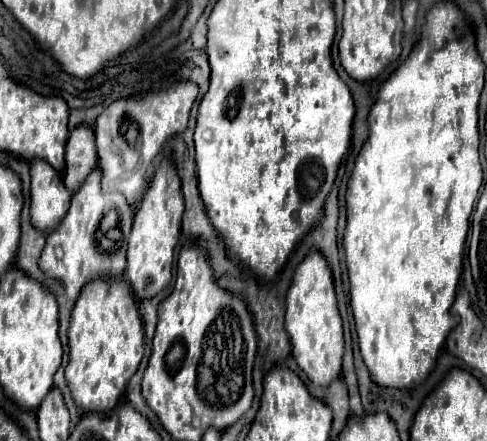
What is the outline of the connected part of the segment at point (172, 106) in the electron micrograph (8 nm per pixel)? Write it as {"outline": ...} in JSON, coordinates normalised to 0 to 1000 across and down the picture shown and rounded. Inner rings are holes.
{"outline":[[[366,186],[324,213],[308,213],[287,227],[267,227],[267,222],[238,227],[201,263],[193,281],[193,308],[197,308],[201,358],[205,358],[201,367],[214,390],[214,404],[209,404],[214,435],[246,435],[259,444],[259,454],[271,467],[287,458],[296,422],[300,422],[300,381],[308,376],[316,354],[329,345],[345,308],[378,299],[386,281],[386,259],[402,218],[407,218],[407,195],[398,186]],[[255,268],[279,277],[283,313],[275,327],[259,322],[251,304]]]}

